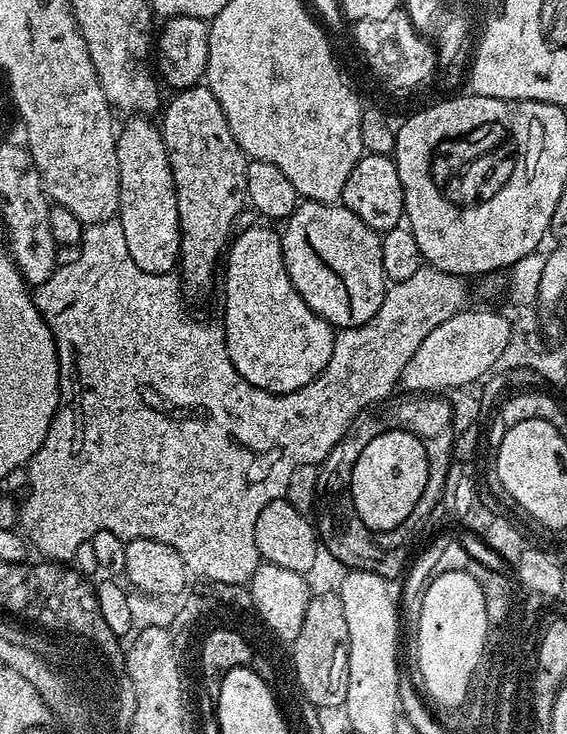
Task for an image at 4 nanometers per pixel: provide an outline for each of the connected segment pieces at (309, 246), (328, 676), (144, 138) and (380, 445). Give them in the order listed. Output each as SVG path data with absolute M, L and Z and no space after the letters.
M317 200L297 203L280 232L282 258L294 290L336 330L370 322L382 306L386 277L380 241L378 233L343 204L319 204Z
M335 591L320 592L317 596L315 593L309 599L306 618L302 618L298 638L291 641L290 648L290 658L299 668L311 707L317 709L343 704L348 685L348 623L346 610L342 610L342 602Z
M128 118L116 134L116 149L118 150L118 174L120 175L120 210L118 219L122 226L122 231L126 233L126 247L130 250L130 258L134 258L137 264L144 272L150 274L169 275L177 267L180 259L180 219L178 218L178 198L176 197L176 187L174 186L174 174L170 170L170 158L168 157L168 148L164 145L164 138L159 127L151 124L148 118Z
M391 430L375 433L352 467L350 491L356 517L373 533L394 530L412 516L414 506L422 498L422 490L426 490L427 477L426 450L422 450L422 442L414 434Z

